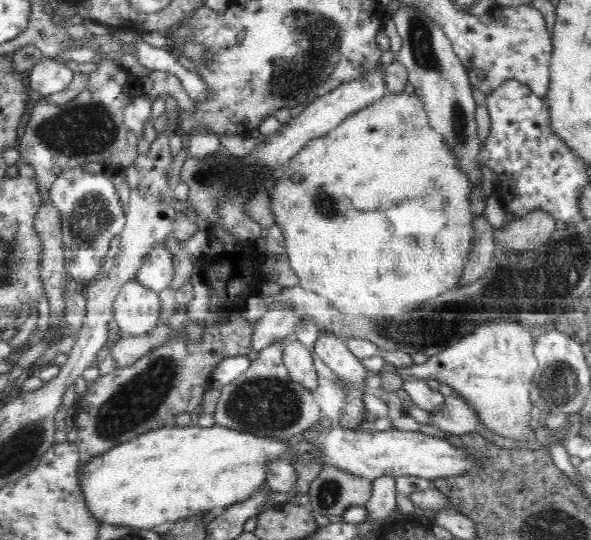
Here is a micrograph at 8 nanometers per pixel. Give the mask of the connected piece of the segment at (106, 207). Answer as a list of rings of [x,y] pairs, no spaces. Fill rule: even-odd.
[[[78,168],[62,172],[53,184],[49,199],[60,213],[64,266],[68,277],[78,282],[80,288],[97,278],[110,242],[121,234],[125,225],[125,212],[120,203],[116,186],[104,173],[92,174]]]

